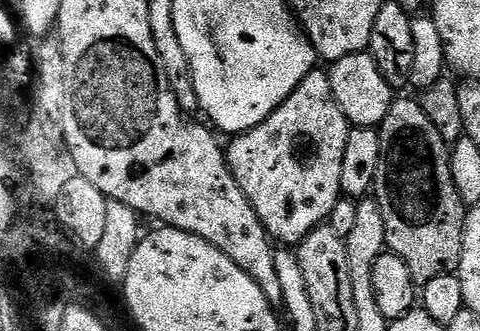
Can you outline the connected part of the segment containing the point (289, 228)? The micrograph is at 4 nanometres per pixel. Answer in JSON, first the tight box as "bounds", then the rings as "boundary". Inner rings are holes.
{"bounds":[226,70,350,246],"boundary":[[[314,70],[306,74],[304,81],[270,113],[258,126],[233,135],[226,144],[228,165],[250,206],[264,223],[264,228],[273,241],[284,246],[296,246],[321,224],[327,221],[328,215],[342,193],[342,157],[346,150],[346,138],[350,125],[346,114],[334,102],[334,90],[330,87],[327,71]]]}

